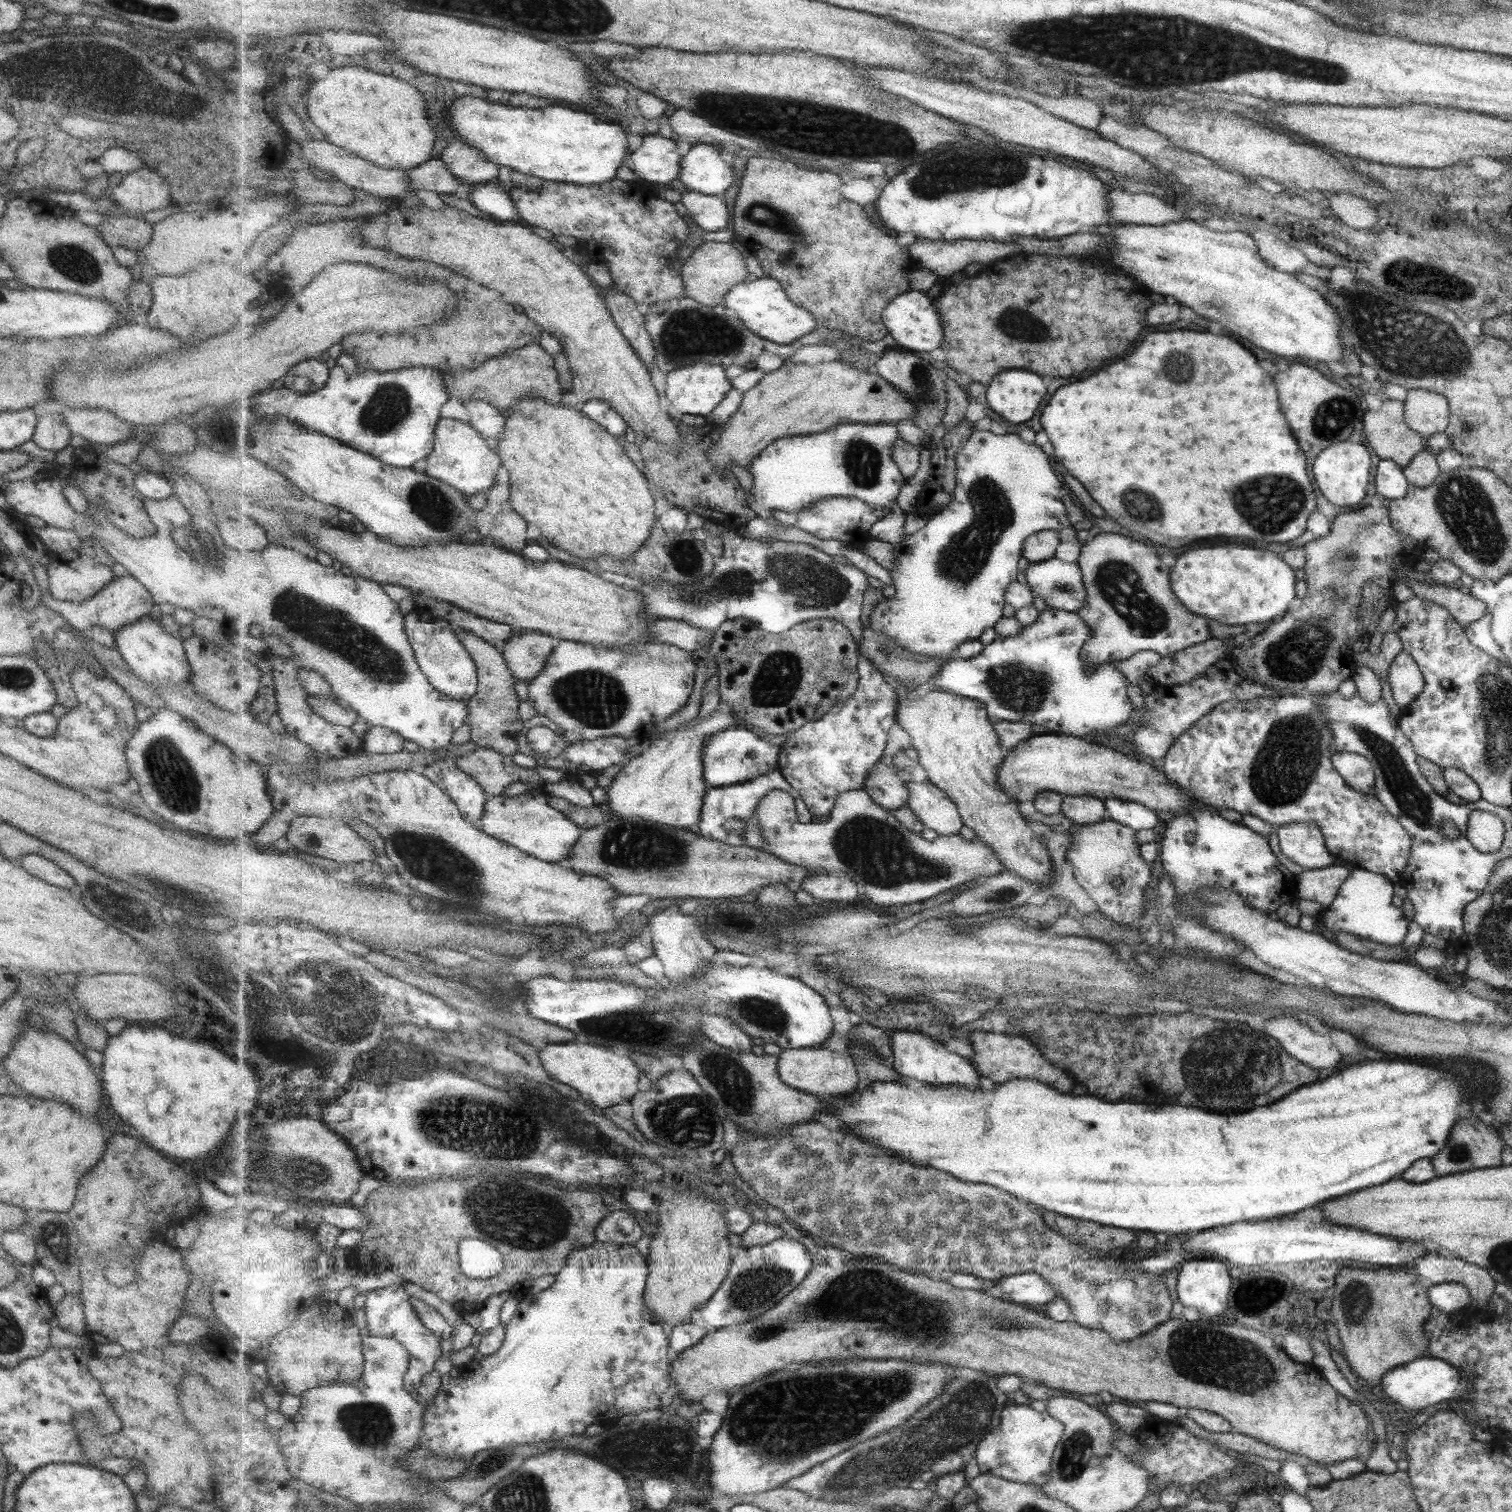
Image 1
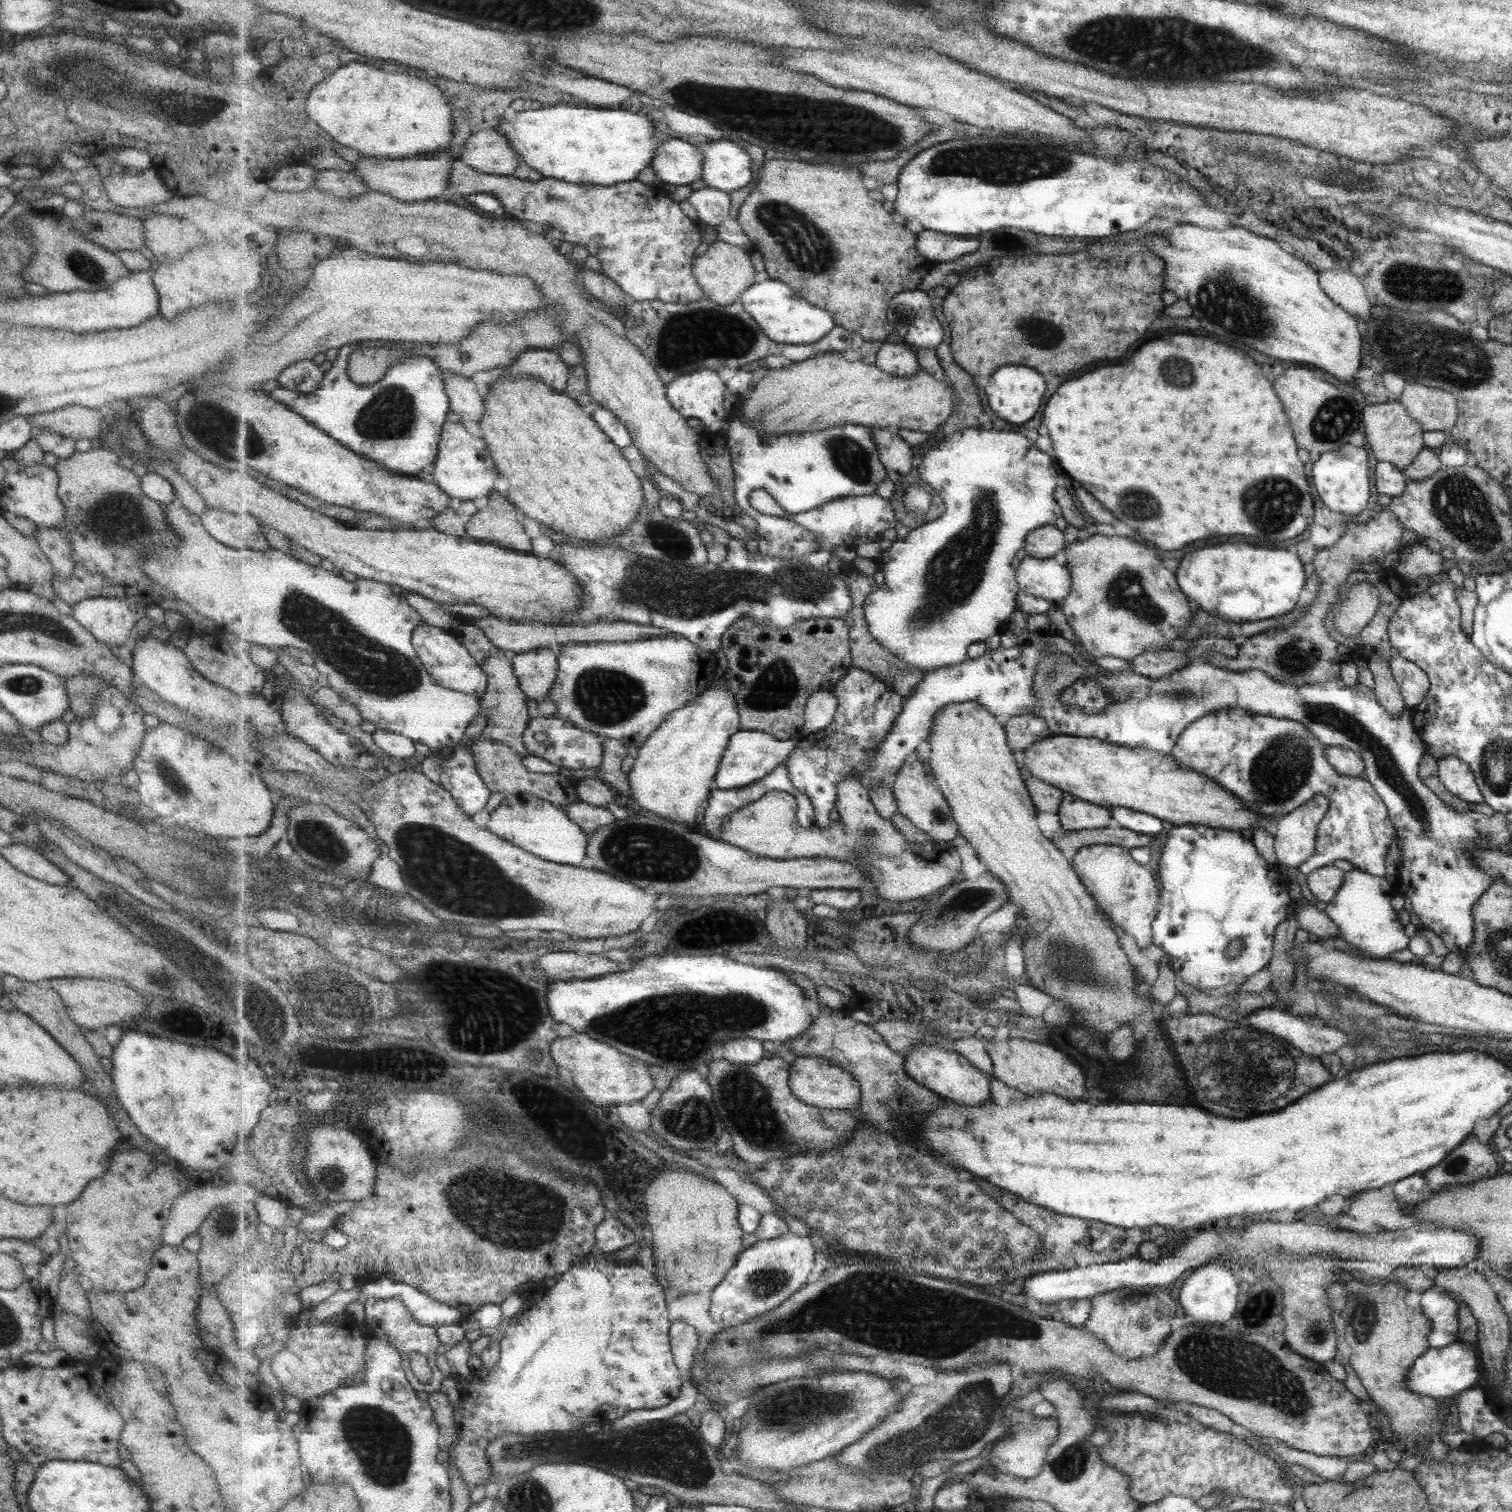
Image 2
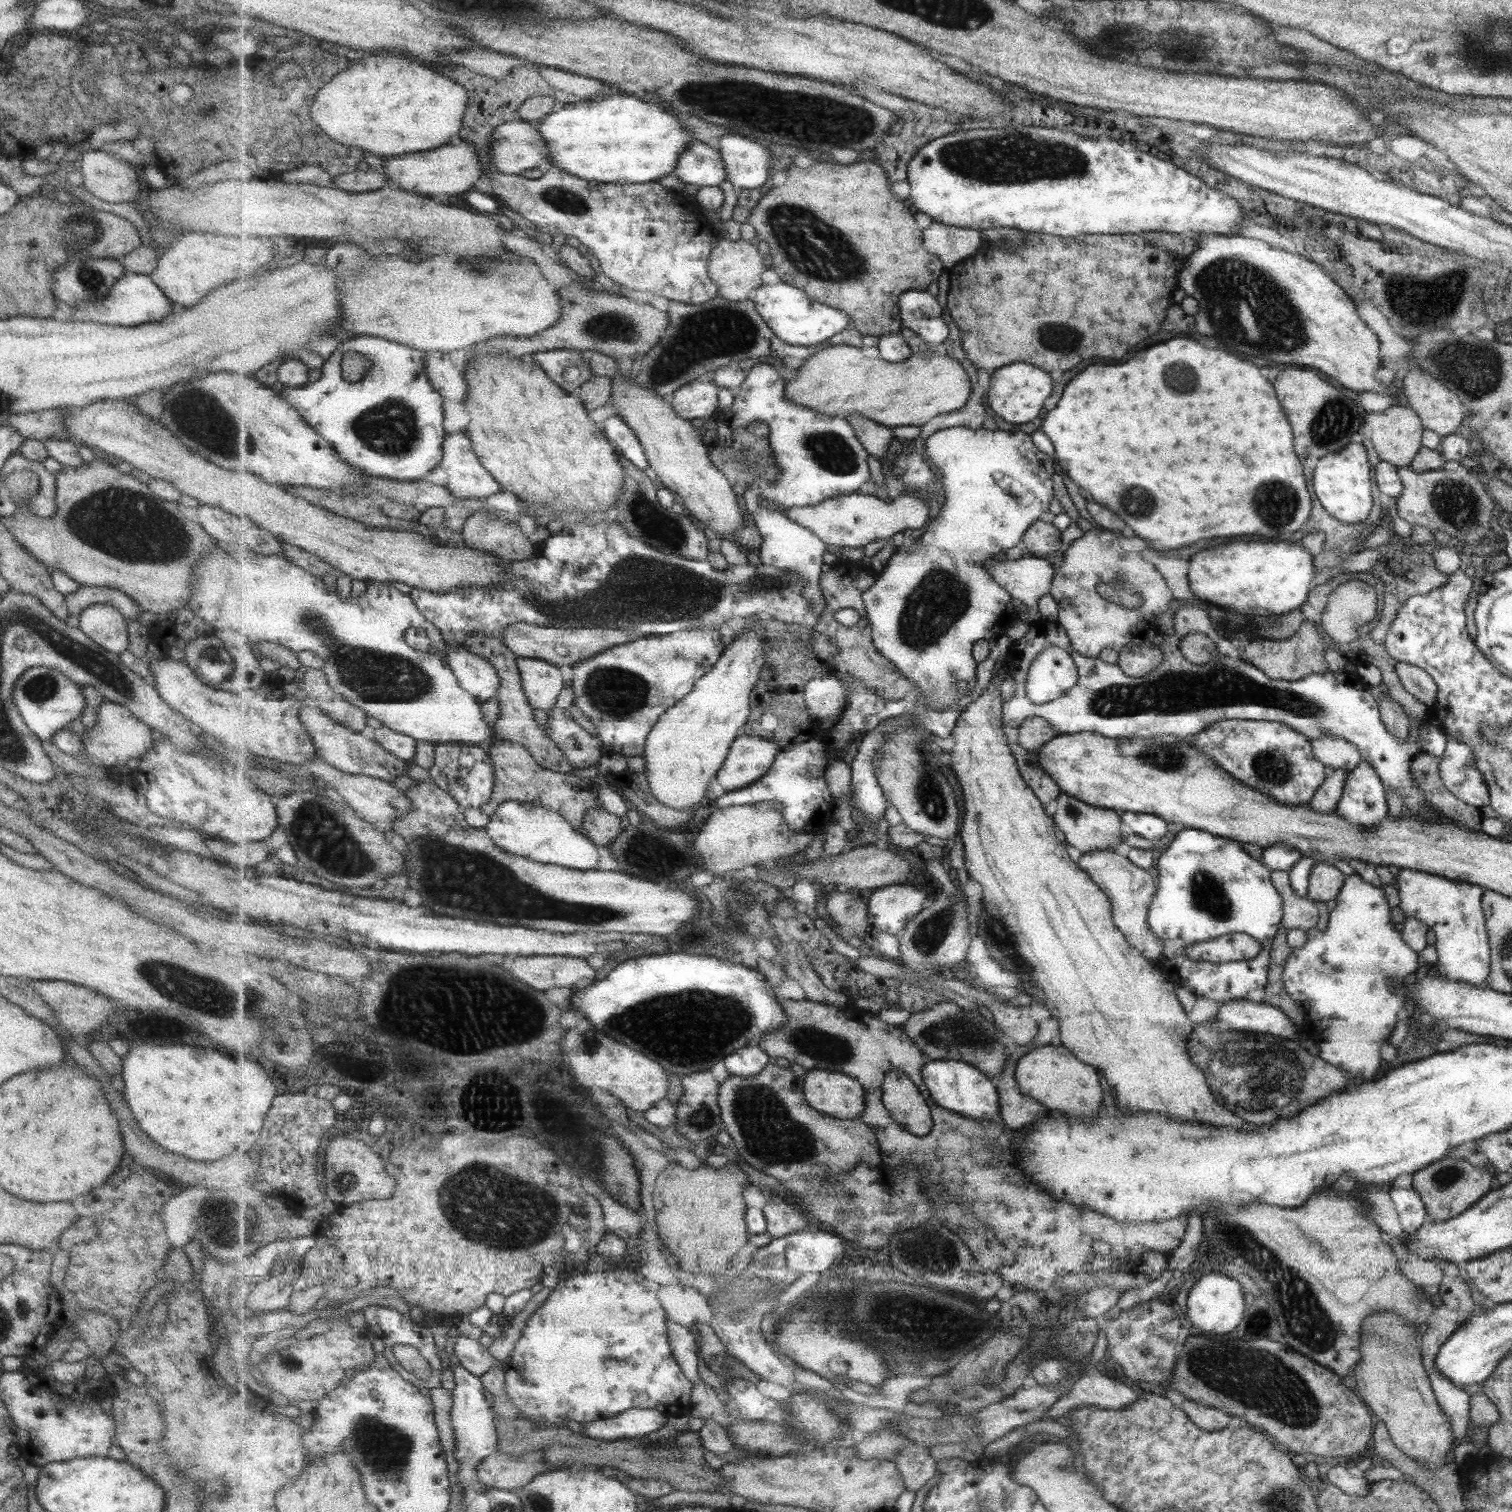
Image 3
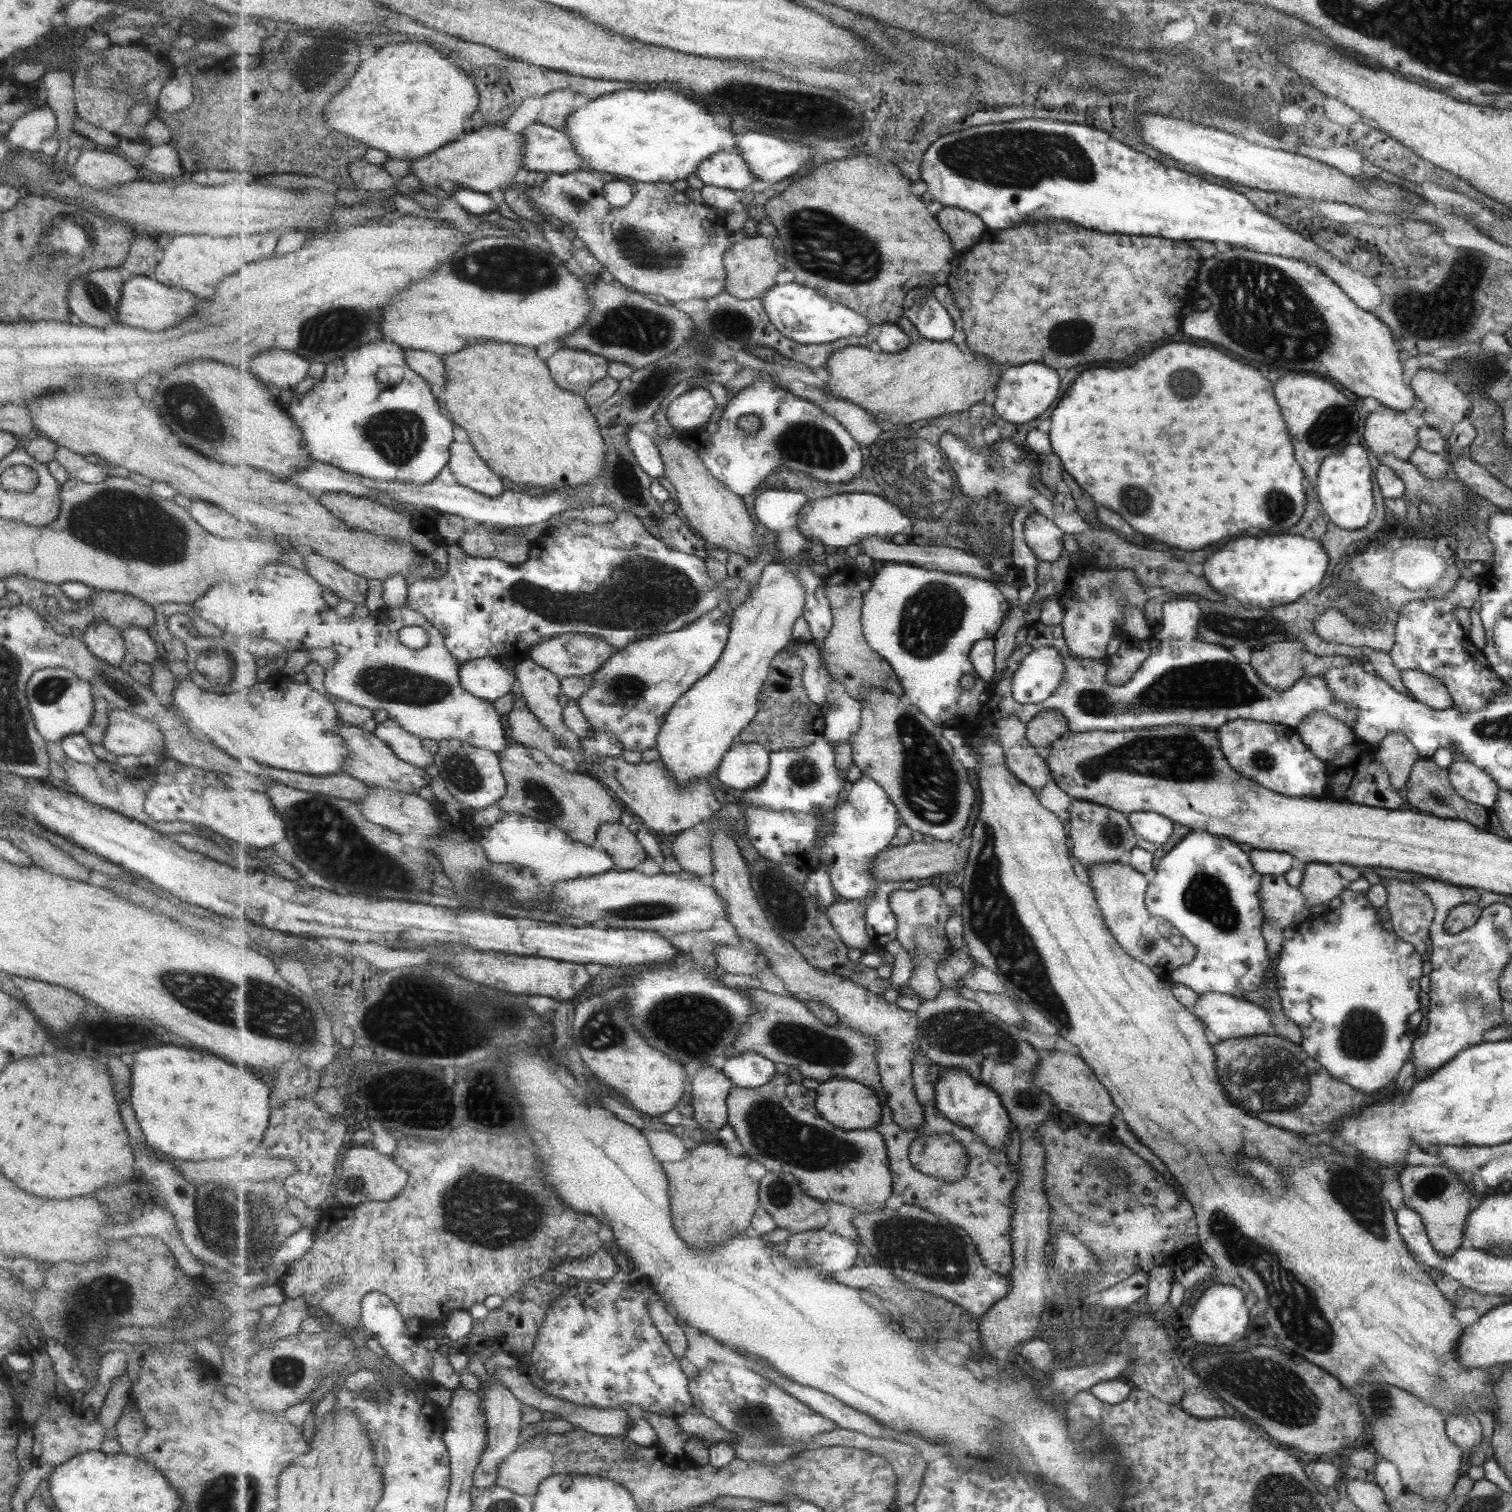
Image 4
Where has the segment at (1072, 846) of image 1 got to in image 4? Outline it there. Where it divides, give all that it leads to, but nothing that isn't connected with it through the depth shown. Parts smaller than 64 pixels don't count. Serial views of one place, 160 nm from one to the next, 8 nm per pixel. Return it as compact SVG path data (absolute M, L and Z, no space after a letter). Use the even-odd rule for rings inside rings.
M1125 860L1115 864L1095 864L1087 869L1093 892L1097 892L1096 901L1103 913L1104 924L1117 944L1133 960L1148 965L1158 977L1167 978L1173 969L1188 965L1196 955L1195 947L1183 936L1171 937L1171 928L1163 926L1162 919L1153 917L1144 904L1144 895L1148 889L1149 876L1137 872L1128 866Z

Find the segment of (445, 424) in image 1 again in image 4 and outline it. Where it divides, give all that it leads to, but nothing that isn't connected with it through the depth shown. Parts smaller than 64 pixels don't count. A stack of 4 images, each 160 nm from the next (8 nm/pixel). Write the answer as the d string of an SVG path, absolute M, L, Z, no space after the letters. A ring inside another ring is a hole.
M453 442L448 468L461 486L490 497L501 496L505 492L500 473L477 453L472 442Z

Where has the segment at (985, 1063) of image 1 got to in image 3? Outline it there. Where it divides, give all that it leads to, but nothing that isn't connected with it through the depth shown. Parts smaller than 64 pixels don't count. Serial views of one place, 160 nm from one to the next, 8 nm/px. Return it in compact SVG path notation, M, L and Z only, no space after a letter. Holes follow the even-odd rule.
M1042 1045L1025 1053L1015 1067L1015 1076L1020 1091L1037 1099L1046 1109L1065 1113L1082 1119L1096 1118L1097 1106L1101 1102L1099 1078L1091 1065L1077 1060L1063 1045Z

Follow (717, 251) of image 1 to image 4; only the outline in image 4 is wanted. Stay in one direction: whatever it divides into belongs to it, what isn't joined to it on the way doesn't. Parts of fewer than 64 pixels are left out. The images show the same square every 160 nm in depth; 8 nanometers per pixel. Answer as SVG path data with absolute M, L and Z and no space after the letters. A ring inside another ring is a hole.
M758 235L746 236L729 247L724 254L725 268L728 272L727 292L743 300L761 299L772 286L777 285L775 278L783 270L784 261L781 252L777 252L781 248L775 248L775 246L779 246L776 240Z

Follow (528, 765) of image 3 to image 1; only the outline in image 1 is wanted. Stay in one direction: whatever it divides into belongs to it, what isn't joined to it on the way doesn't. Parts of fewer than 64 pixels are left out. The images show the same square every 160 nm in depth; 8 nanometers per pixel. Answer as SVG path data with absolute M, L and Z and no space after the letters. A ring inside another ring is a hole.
M477 746L477 749L470 754L457 758L460 769L463 772L469 773L471 776L476 777L479 781L481 788L488 793L489 797L501 796L513 784L513 782L525 781L533 788L543 788L547 782L542 782L542 778L536 773L535 769L524 768L517 766L513 762L511 756L501 754L492 748L485 748Z

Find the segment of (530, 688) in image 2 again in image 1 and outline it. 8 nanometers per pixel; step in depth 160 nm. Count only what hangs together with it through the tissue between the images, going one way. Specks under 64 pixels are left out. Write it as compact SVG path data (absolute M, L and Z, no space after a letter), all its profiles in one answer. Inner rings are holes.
M517 629L517 631L518 633L509 637L504 644L504 660L516 679L521 678L529 684L541 671L548 667L549 657L556 646L553 644L552 636L527 629Z

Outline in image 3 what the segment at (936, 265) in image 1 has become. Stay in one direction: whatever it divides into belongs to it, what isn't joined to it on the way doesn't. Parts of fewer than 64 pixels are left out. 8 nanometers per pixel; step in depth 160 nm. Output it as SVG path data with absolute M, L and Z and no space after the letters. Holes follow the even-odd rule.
M931 224L925 230L925 242L929 252L941 257L947 271L955 268L961 260L976 255L983 247L980 230L959 228L946 224Z

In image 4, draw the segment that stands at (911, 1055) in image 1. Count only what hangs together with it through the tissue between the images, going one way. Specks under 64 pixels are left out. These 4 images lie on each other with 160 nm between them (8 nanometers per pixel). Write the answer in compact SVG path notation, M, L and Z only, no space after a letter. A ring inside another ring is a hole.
M945 1068L945 1072L936 1082L936 1105L949 1120L977 1133L977 1136L994 1149L1006 1150L1008 1142L1011 1142L1011 1132L1015 1124L1001 1100L1000 1093L977 1082L970 1072L962 1068Z

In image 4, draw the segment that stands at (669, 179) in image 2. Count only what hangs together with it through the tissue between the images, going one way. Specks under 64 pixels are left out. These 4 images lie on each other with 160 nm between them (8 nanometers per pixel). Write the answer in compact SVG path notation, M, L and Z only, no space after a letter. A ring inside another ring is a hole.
M738 150L716 152L700 164L695 172L705 186L743 191L747 186L759 181L752 173L748 161L742 158Z

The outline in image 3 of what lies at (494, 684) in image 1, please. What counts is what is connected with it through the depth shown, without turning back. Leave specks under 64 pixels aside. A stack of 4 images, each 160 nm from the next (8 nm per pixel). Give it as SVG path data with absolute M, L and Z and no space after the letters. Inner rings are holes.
M472 632L468 642L464 644L473 654L484 657L485 660L495 666L500 673L501 686L496 694L496 699L501 707L501 716L493 727L493 734L498 739L510 740L528 748L536 761L545 768L553 769L555 772L568 773L575 770L574 766L566 759L553 740L549 738L546 729L535 722L533 706L524 691L522 674L518 666L518 656L497 637L486 635L484 632Z

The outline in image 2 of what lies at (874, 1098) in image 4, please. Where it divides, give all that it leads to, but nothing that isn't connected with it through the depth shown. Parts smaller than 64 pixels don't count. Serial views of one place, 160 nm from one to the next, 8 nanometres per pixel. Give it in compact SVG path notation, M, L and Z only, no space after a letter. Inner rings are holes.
M817 1055L796 1057L791 1073L791 1087L795 1095L814 1107L846 1109L851 1104L857 1104L857 1100L862 1102L862 1082L852 1072L829 1059Z

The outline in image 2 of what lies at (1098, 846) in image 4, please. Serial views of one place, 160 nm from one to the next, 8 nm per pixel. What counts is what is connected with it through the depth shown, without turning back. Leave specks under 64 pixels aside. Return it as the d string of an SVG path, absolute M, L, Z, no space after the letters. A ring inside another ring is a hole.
M1069 793L1063 794L1057 815L1060 826L1068 831L1103 828L1111 822L1109 808L1085 802Z

